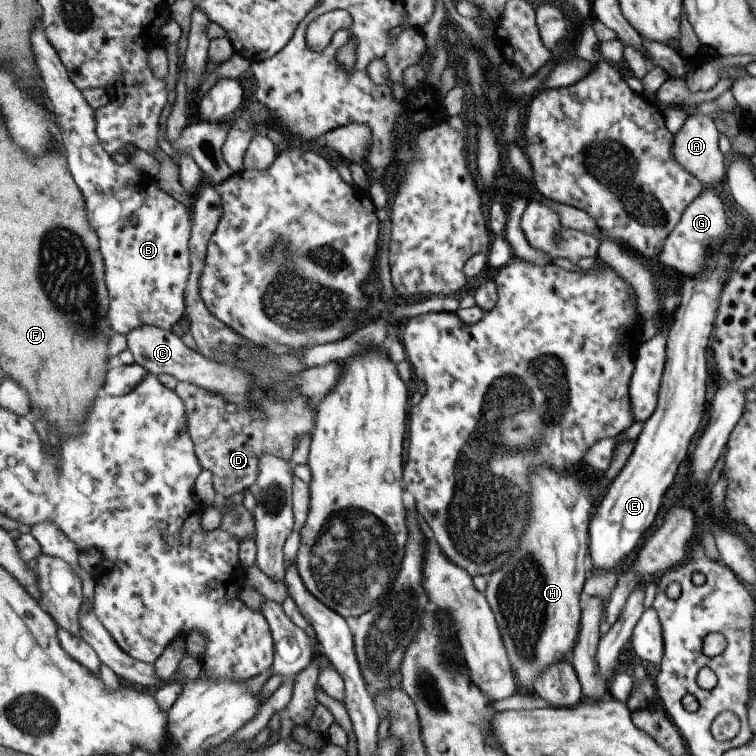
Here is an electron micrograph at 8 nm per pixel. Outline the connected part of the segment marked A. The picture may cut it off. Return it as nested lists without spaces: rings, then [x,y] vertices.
[[[700,113],[686,116],[683,125],[672,135],[671,156],[675,162],[686,170],[691,176],[694,176],[701,183],[715,183],[726,171],[728,158],[722,155],[717,147],[717,138],[719,131],[715,128],[711,115],[702,115]]]

